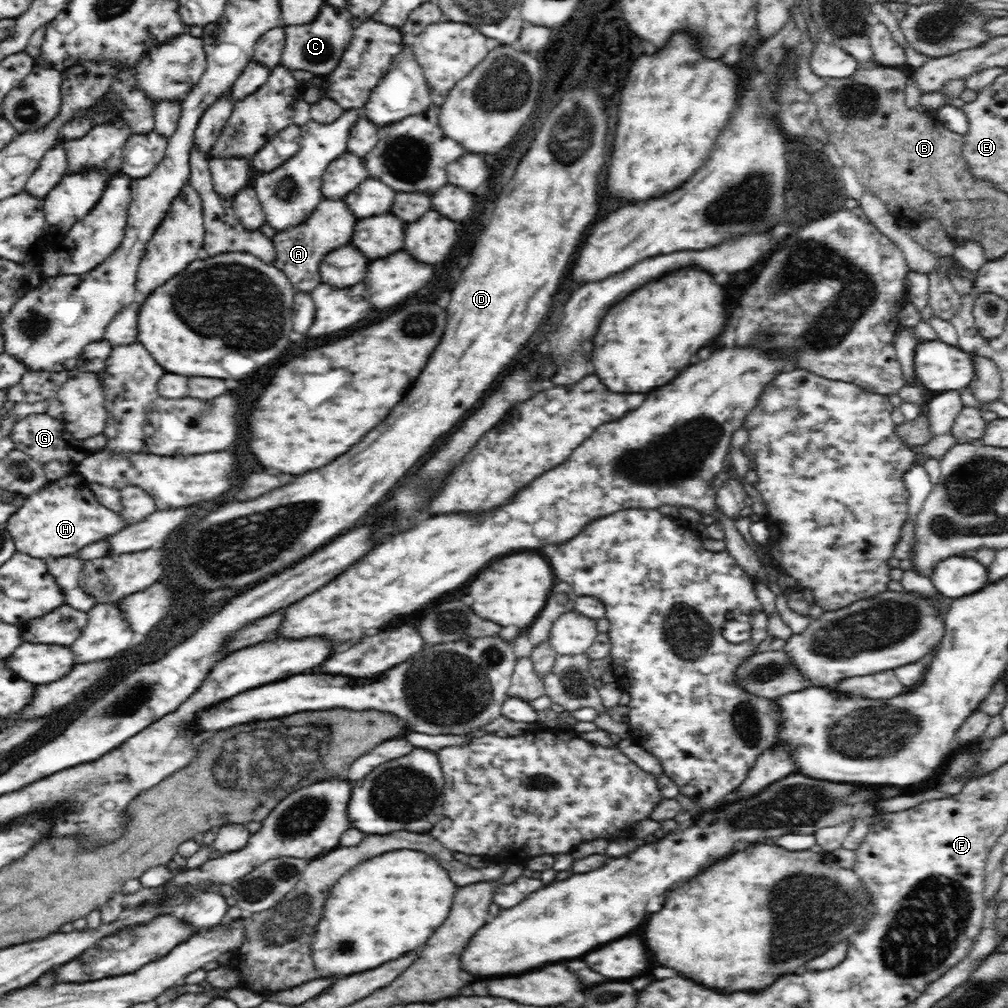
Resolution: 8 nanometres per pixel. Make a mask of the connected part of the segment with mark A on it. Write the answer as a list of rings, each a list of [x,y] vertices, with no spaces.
[[[322,200],[322,204],[318,204],[318,208],[314,210],[314,216],[310,216],[299,226],[284,230],[284,232],[278,231],[272,238],[276,251],[276,260],[272,264],[286,272],[286,276],[290,278],[290,282],[294,284],[296,290],[310,292],[312,288],[316,288],[322,282],[320,274],[318,274],[320,262],[324,260],[324,256],[328,252],[350,242],[354,224],[356,224],[356,220],[354,220],[354,216],[350,216],[350,212],[346,212],[344,200],[338,200],[338,204],[334,204],[334,200]]]

